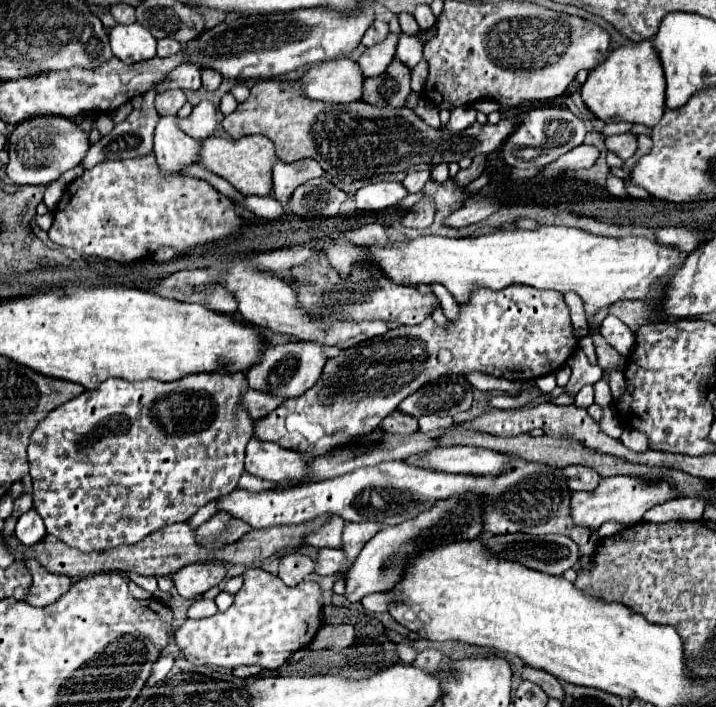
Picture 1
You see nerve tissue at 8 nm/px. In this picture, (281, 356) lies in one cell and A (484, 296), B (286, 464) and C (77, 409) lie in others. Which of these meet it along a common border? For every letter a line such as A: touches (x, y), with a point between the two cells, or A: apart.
A: touches (312, 385)
B: apart
C: touches (247, 380)

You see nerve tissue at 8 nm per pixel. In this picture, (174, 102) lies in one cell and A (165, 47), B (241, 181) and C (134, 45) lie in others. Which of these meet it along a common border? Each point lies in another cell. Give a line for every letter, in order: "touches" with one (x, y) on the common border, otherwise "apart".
A: apart
B: apart
C: apart

